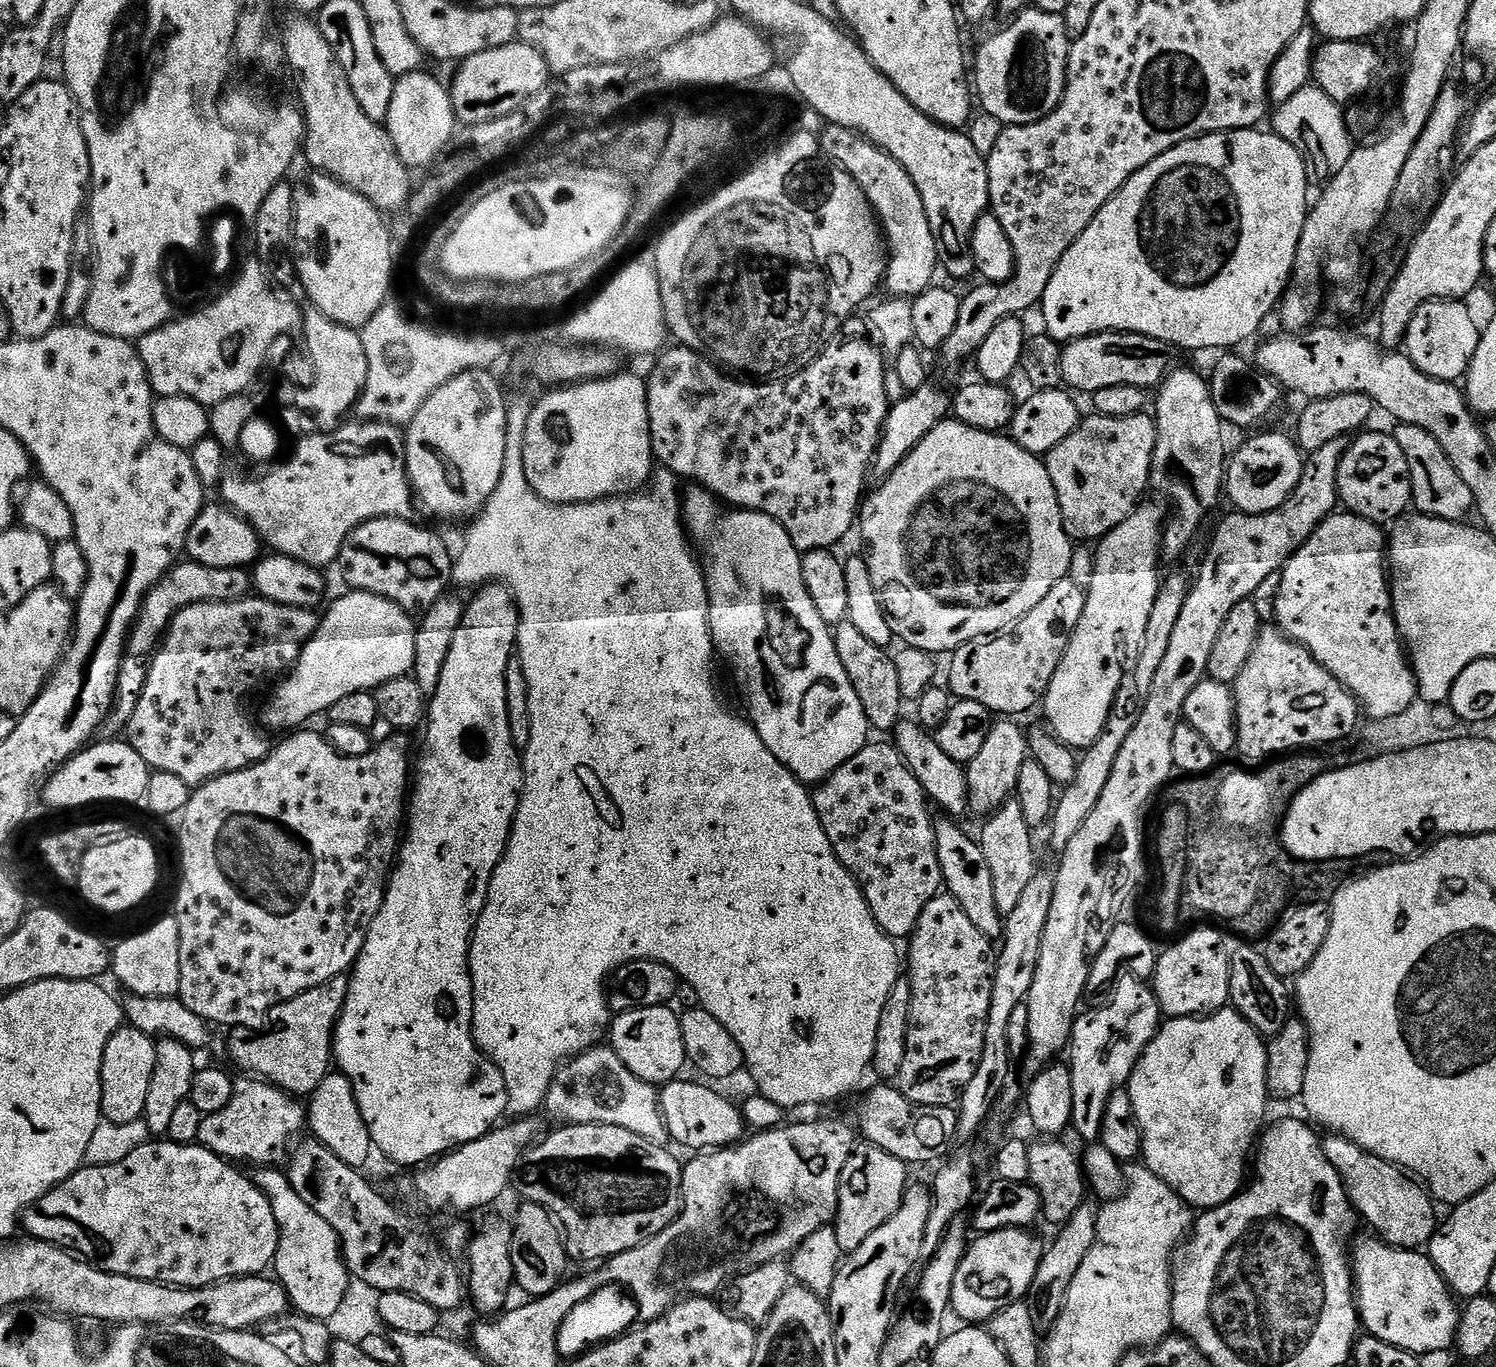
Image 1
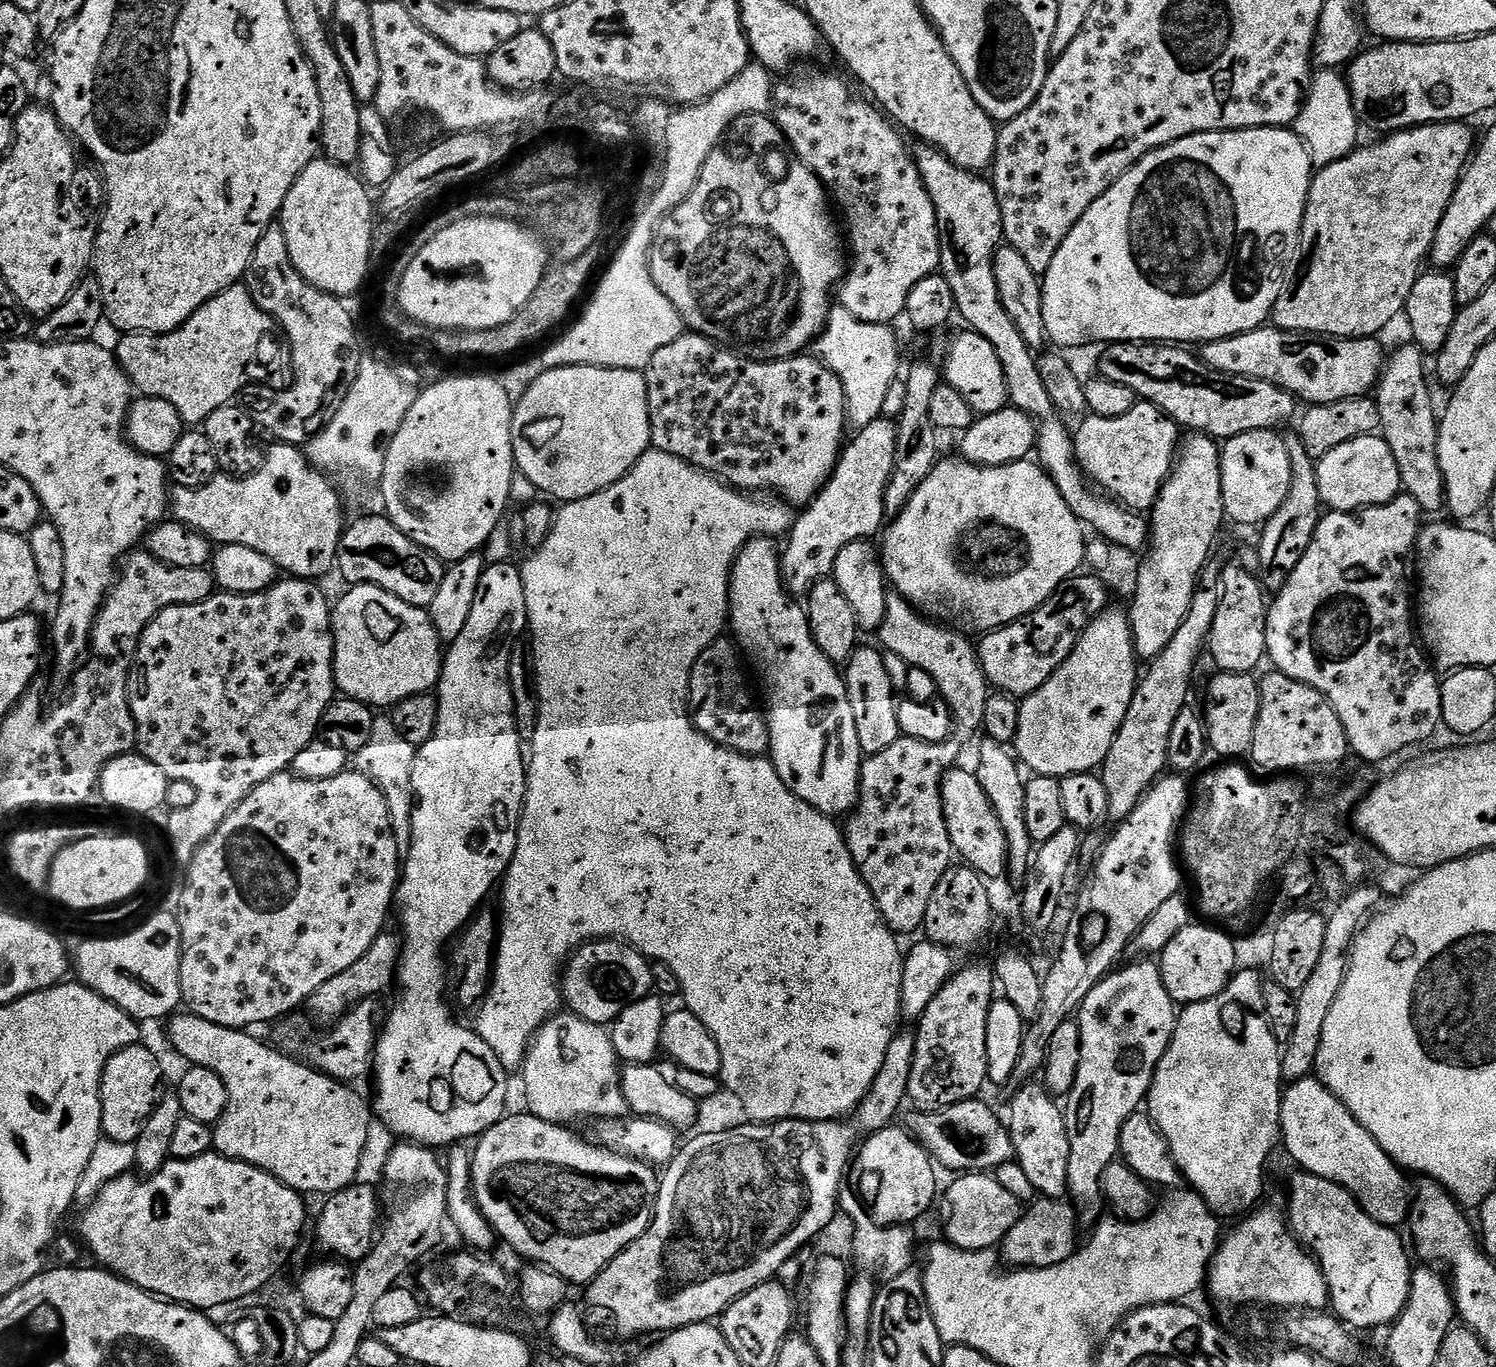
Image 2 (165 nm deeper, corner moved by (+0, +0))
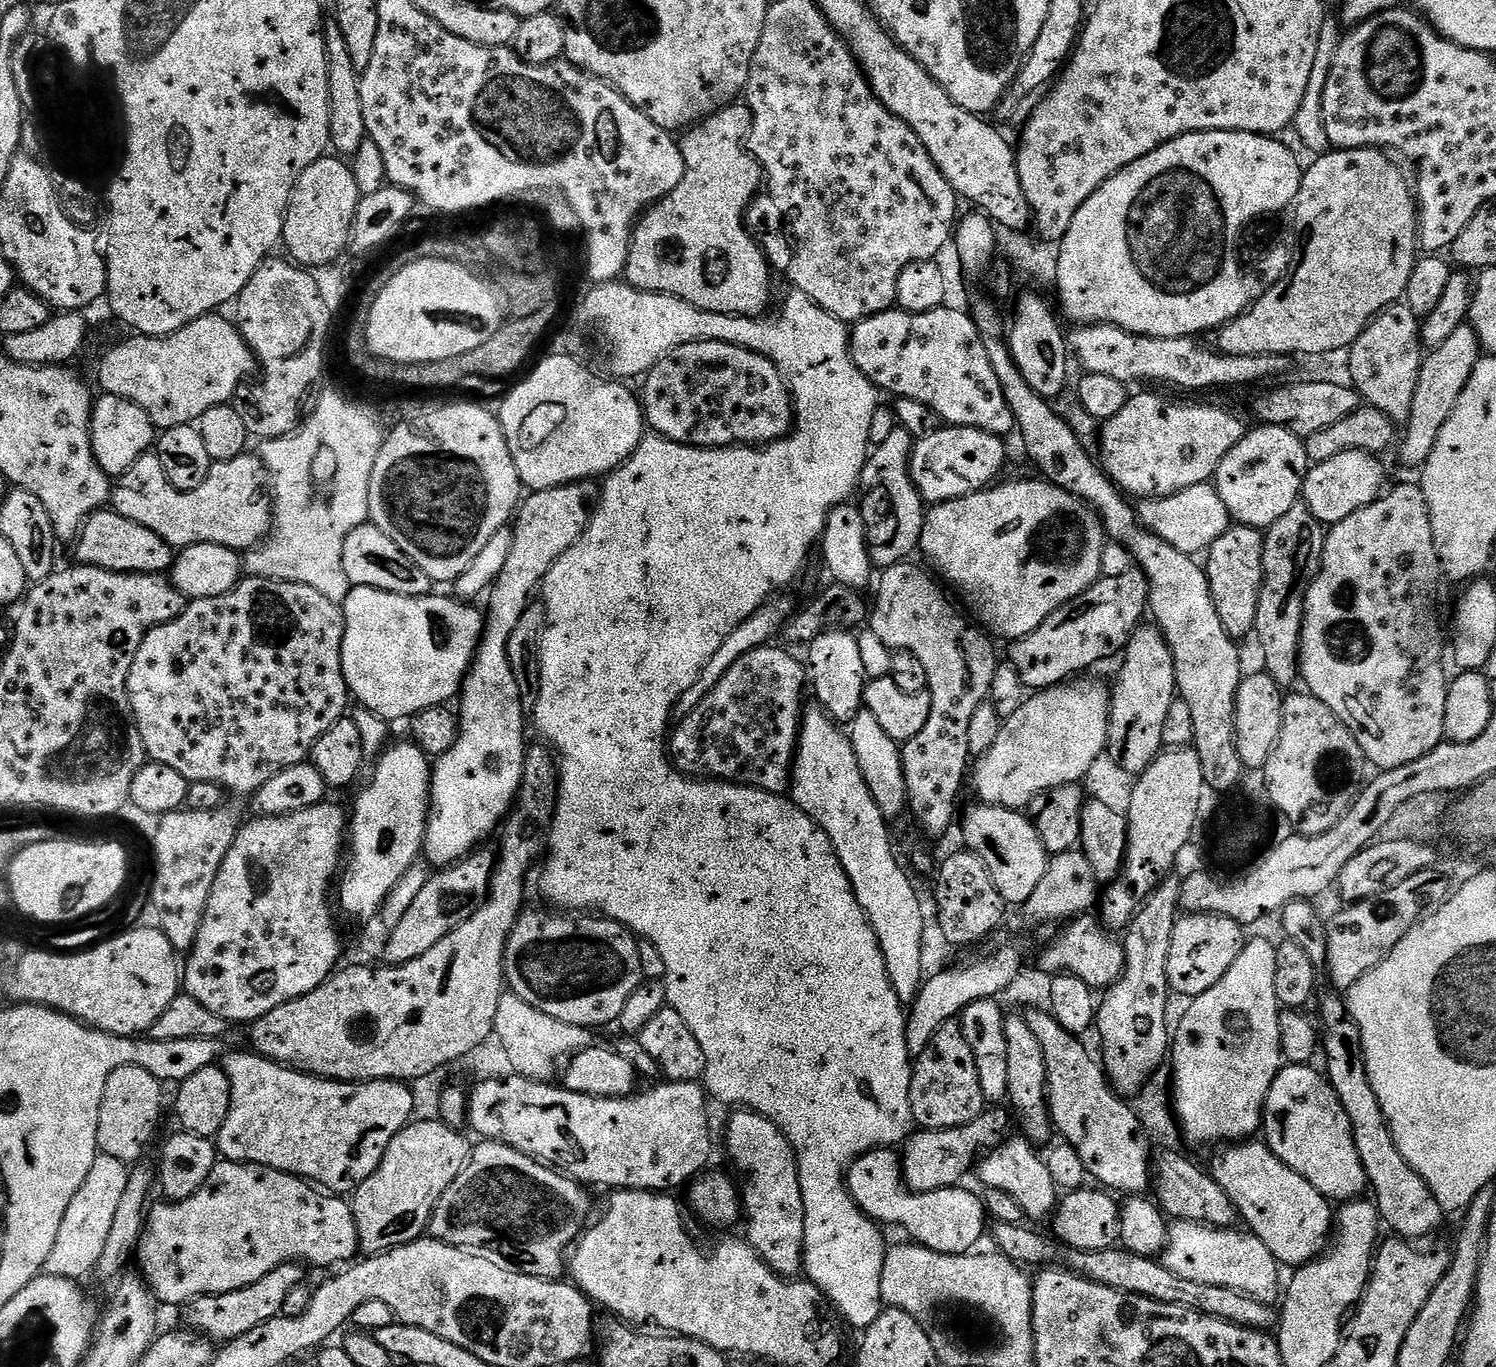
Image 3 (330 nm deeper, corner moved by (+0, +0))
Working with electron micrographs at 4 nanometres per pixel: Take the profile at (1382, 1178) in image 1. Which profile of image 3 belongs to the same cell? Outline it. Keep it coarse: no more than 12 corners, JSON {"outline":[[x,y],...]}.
{"outline":[[1281,1067],[1263,1139],[1329,1202],[1368,1179],[1327,1075]]}

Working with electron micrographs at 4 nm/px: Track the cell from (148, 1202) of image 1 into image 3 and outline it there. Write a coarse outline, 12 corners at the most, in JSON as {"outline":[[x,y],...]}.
{"outline":[[221,1159],[151,1205],[134,1253],[161,1305],[283,1264],[343,1265],[352,1206]]}

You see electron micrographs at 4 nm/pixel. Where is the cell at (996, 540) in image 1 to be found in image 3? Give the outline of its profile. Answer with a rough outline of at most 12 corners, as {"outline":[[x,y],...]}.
{"outline":[[1043,478],[933,504],[919,551],[1008,642],[1102,575]]}

